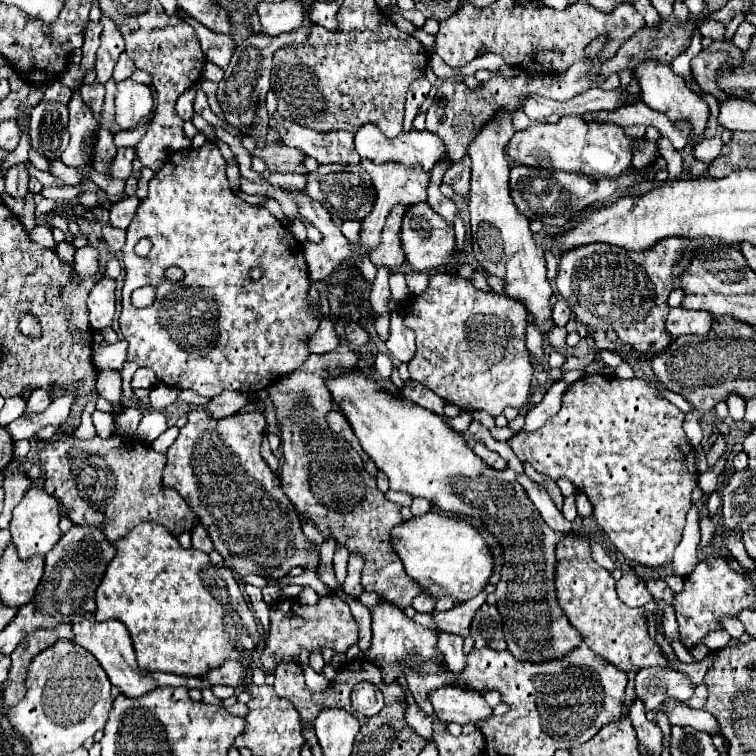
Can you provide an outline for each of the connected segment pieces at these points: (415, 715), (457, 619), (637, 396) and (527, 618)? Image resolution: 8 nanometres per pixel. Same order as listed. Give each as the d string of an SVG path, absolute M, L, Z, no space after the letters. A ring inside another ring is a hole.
M399 677L399 683L403 685L403 689L405 689L405 693L407 693L407 703L409 703L409 707L407 707L407 723L409 723L421 737L433 739L433 725L435 725L435 719L427 717L427 715L415 705L413 695L411 695L411 691L407 689L405 677Z
M479 593L477 597L473 597L467 603L459 603L449 611L437 613L435 621L439 631L447 631L447 633L457 633L461 637L469 637L469 625L471 619L475 617L475 611L481 607L481 603L487 599L485 593Z
M585 375L567 387L555 417L537 431L517 433L507 443L521 461L529 461L539 473L555 481L561 477L569 479L583 491L593 505L597 525L627 559L647 567L659 567L673 559L673 551L681 541L685 515L691 509L691 487L697 485L699 477L695 449L683 431L683 415L681 409L637 377L619 379L615 375Z
M343 373L337 379L329 381L329 391L333 401L339 405L347 421L351 423L355 435L361 441L363 451L375 461L375 465L389 477L389 487L393 491L409 493L411 497L423 497L433 503L433 507L441 511L449 511L451 515L471 517L481 521L481 525L497 537L503 549L503 567L501 567L501 581L495 585L497 609L503 621L503 635L507 641L507 649L519 661L543 663L551 659L561 659L569 655L577 645L583 643L583 637L575 627L571 627L567 615L563 615L557 595L555 595L555 543L563 537L547 527L539 513L535 513L535 505L527 499L527 491L519 487L517 473L513 469L495 471L487 467L467 445L467 439L461 433L455 433L443 417L419 407L401 401L399 397L385 391L377 381L359 375L359 373Z

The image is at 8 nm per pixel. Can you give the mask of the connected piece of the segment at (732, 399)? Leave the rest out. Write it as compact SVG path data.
M729 395L727 397L727 409L729 409L729 417L733 421L741 421L745 415L745 401L739 399L739 395Z

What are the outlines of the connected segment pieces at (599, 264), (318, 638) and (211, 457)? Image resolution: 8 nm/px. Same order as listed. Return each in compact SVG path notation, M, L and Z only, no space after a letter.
M663 239L649 251L639 251L639 253L623 251L607 243L605 245L593 243L587 247L565 251L565 255L561 255L559 273L555 277L557 291L571 305L573 315L581 323L603 331L613 329L623 343L629 343L639 353L645 353L645 355L663 353L673 341L671 335L663 331L663 319L667 317L667 311L669 311L667 299L669 299L669 293L675 289L675 273L677 273L675 269L679 265L679 257L683 255L685 247L687 247L687 239Z
M337 595L321 597L317 605L301 605L297 611L289 611L291 617L283 617L285 611L275 611L271 607L271 629L265 651L261 655L263 671L273 671L283 657L297 657L301 651L321 651L323 647L331 647L333 651L347 651L353 643L357 643L357 623L347 607Z
M195 409L187 415L187 425L179 429L175 443L167 449L167 465L163 471L163 485L173 487L187 501L197 521L207 529L215 549L223 555L225 565L239 575L267 575L281 579L289 569L301 565L309 571L321 569L321 555L317 547L305 537L301 521L293 503L287 499L279 477L269 469L259 453L259 445L265 433L265 417L257 411L239 411L235 415L213 419L207 411Z

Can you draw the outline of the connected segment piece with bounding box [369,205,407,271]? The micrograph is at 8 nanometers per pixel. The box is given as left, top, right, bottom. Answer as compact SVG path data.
M397 205L397 207L393 207L391 215L387 217L387 223L385 223L383 233L381 233L381 243L369 255L377 269L385 267L387 271L395 271L395 269L401 269L405 263L405 255L401 251L401 239L399 239L401 217L405 215L405 211L407 211L407 207Z

